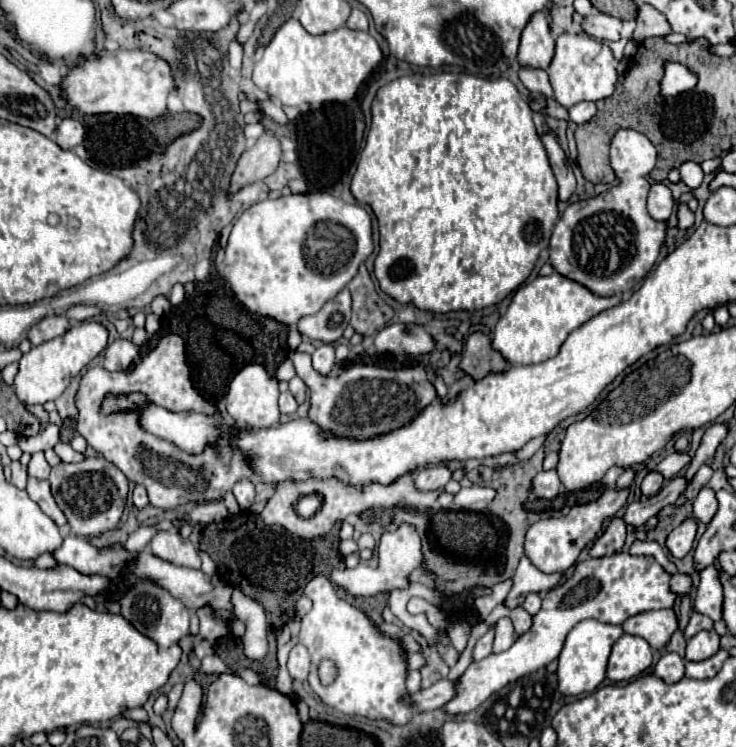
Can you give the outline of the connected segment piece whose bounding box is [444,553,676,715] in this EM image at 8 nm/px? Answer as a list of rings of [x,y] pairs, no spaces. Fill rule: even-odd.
[[[614,553],[598,559],[586,557],[584,561],[576,563],[570,579],[556,585],[544,595],[542,607],[532,619],[532,627],[522,633],[510,649],[498,655],[492,653],[482,661],[472,663],[464,671],[458,683],[458,695],[450,703],[446,703],[444,709],[450,715],[470,713],[508,683],[546,667],[560,655],[568,631],[584,619],[598,619],[602,623],[620,625],[636,613],[672,607],[676,595],[670,591],[668,581],[670,575],[654,557],[632,557],[630,553]]]

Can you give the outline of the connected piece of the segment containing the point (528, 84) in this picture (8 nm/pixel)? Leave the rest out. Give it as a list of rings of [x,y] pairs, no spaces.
[[[520,67],[518,69],[520,81],[524,83],[524,87],[532,93],[542,93],[548,99],[552,99],[552,87],[548,81],[548,73],[546,69],[534,69],[534,67]]]

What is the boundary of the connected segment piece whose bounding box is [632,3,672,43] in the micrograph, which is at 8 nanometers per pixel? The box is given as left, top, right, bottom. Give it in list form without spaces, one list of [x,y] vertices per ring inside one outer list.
[[[640,5],[640,13],[638,13],[638,27],[634,31],[634,41],[642,43],[648,37],[666,37],[672,33],[672,27],[668,23],[668,19],[654,7],[650,5]]]

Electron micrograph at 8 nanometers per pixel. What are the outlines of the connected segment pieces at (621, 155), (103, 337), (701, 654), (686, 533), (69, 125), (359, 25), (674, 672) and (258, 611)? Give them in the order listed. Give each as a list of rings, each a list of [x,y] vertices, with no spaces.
[[[620,129],[610,145],[610,165],[620,185],[594,199],[570,203],[550,241],[552,267],[602,297],[626,293],[644,279],[654,267],[666,237],[666,223],[654,221],[646,211],[650,183],[644,177],[656,165],[656,147],[638,131]]]
[[[80,323],[72,327],[66,335],[46,341],[38,347],[32,347],[28,353],[22,355],[18,363],[18,373],[14,377],[16,397],[22,405],[44,405],[46,401],[58,399],[70,381],[82,371],[86,363],[90,363],[104,347],[108,345],[108,331],[100,323]]]
[[[700,631],[688,641],[686,659],[688,661],[704,661],[712,657],[720,649],[720,637],[716,631]]]
[[[684,519],[666,539],[666,545],[670,549],[672,557],[684,557],[696,539],[696,531],[698,531],[698,523],[694,519]]]
[[[62,119],[56,127],[56,143],[62,149],[74,149],[84,139],[84,127],[76,119]]]
[[[352,9],[352,15],[348,17],[346,23],[350,29],[358,29],[358,31],[368,31],[368,17],[360,11],[360,9]]]
[[[666,653],[654,667],[654,675],[664,683],[676,683],[684,677],[684,659],[678,653]]]
[[[234,589],[230,603],[234,617],[246,623],[246,633],[242,637],[244,655],[248,659],[262,659],[268,651],[268,625],[262,605],[254,599],[248,599],[240,589]]]

